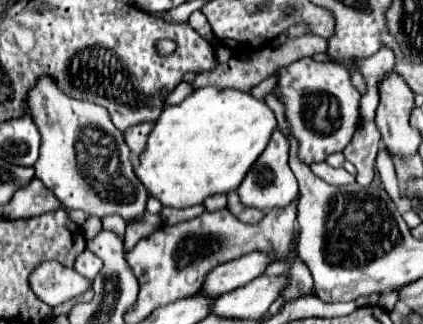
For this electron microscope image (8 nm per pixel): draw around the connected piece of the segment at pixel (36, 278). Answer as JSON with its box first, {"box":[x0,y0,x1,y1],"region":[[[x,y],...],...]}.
{"box":[30,261,92,307],"region":[[[50,261],[36,267],[36,271],[30,275],[30,287],[40,301],[50,307],[58,307],[64,301],[86,293],[92,287],[92,281],[70,267]]]}

